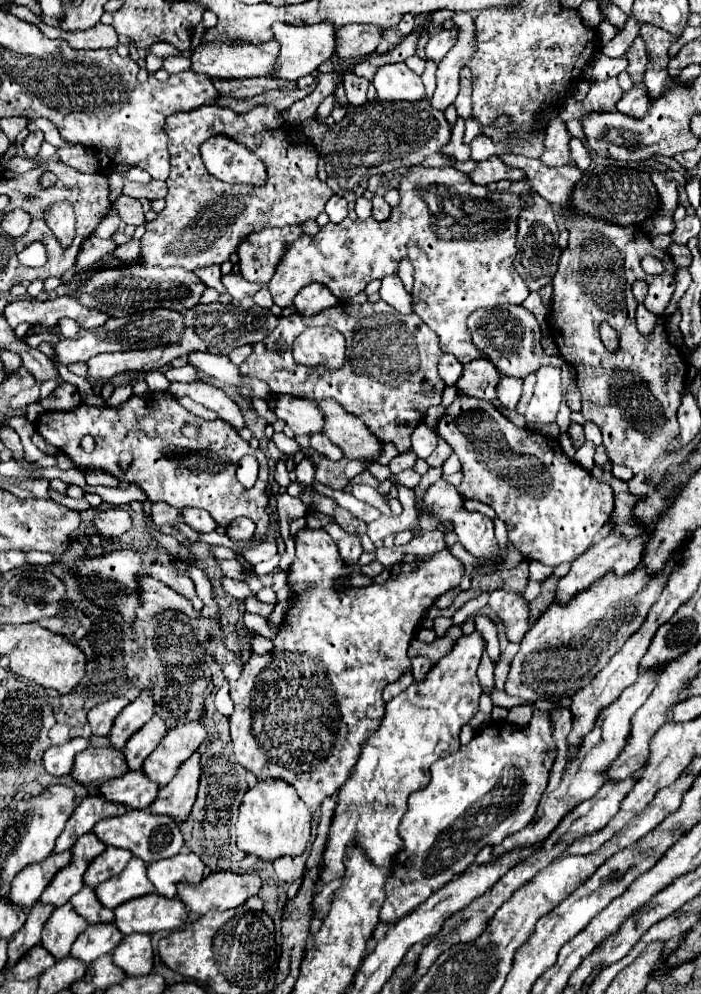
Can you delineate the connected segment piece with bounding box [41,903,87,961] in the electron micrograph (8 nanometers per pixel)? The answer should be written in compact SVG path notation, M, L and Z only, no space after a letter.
M67 903L57 907L49 917L41 945L59 961L71 953L71 945L83 929L87 929L87 921L83 921L83 917L79 917L79 913L75 913L75 909Z

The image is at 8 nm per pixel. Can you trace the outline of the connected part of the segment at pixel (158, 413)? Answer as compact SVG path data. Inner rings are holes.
M147 391L143 395L131 395L119 407L93 407L77 405L71 411L45 411L35 421L37 433L61 453L65 453L81 471L105 471L119 481L139 485L151 503L165 501L171 507L199 507L209 511L217 525L225 525L219 519L225 515L245 515L257 525L257 535L265 535L271 519L267 513L267 477L269 467L261 459L259 479L251 489L245 489L235 477L235 463L251 451L249 443L243 441L237 431L217 419L203 421L201 417L187 411L169 391ZM185 425L195 425L199 437L187 439L183 435ZM91 435L95 441L93 453L85 453L81 439ZM117 451L131 451L135 461L127 471L117 467Z

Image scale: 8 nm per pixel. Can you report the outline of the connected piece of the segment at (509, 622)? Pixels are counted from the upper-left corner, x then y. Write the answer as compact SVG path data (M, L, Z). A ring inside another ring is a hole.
M497 589L497 591L491 593L487 605L501 619L501 623L505 627L505 637L509 641L513 641L513 643L521 641L523 635L529 629L529 625L527 625L529 607L527 607L525 599L521 595L517 595L517 593L509 593L509 591Z

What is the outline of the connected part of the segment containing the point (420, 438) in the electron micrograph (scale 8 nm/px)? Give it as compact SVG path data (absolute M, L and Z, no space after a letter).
M419 423L411 435L411 441L413 441L413 451L421 457L421 459L427 459L435 447L437 447L437 435L425 425L425 423Z

